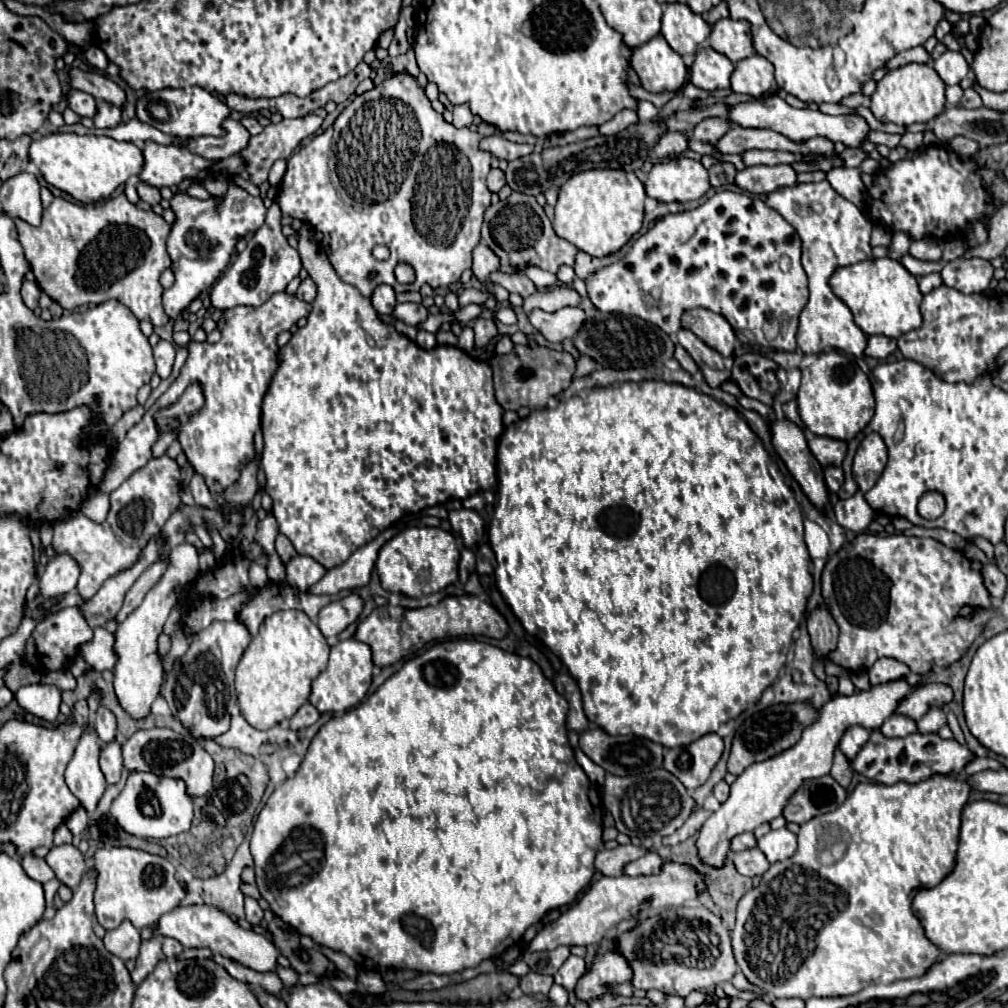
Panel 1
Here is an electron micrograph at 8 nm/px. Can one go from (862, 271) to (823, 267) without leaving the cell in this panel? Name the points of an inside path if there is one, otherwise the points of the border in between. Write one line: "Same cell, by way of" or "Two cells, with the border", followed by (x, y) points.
Two cells, with the border (851, 310), (849, 310), (847, 304), (833, 294), (833, 290), (829, 286), (829, 278), (833, 275), (835, 268), (839, 266), (872, 259)

